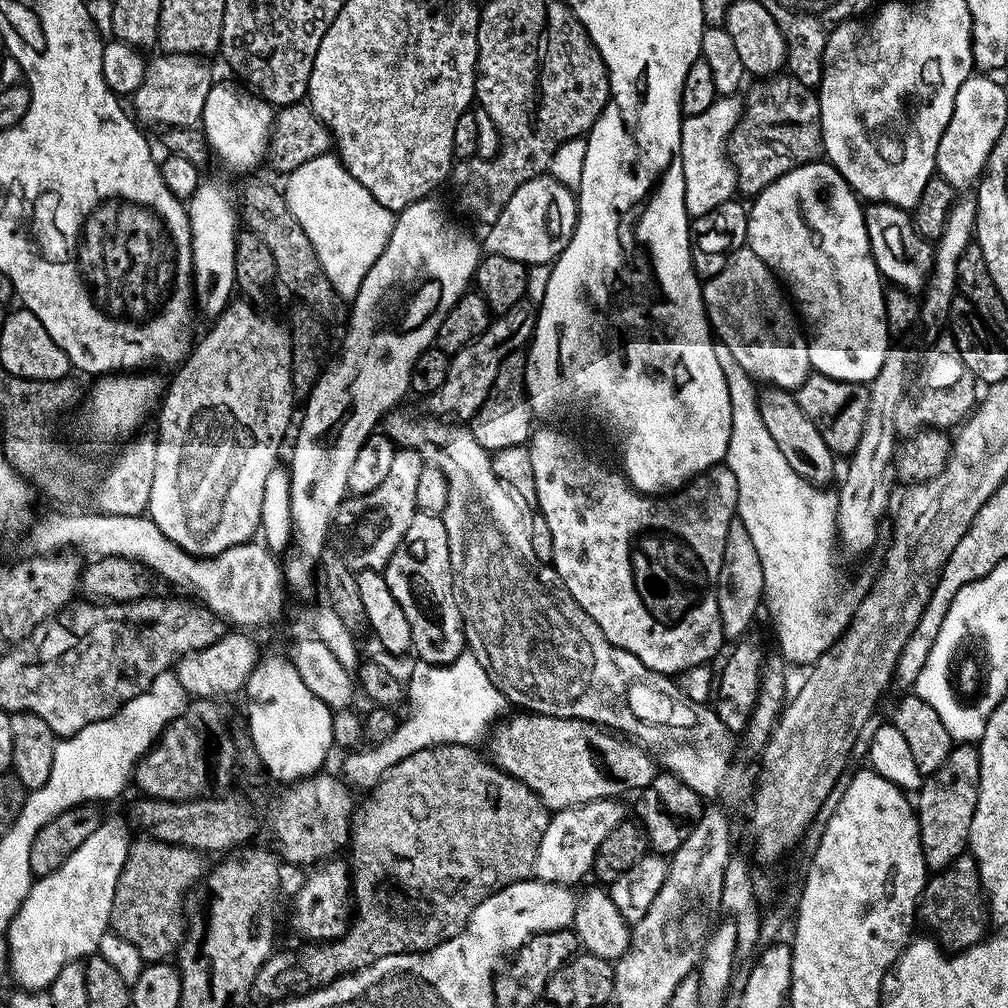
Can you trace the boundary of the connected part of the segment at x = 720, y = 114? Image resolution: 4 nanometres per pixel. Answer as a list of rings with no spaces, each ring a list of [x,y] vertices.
[[[721,95],[702,114],[684,116],[680,122],[680,161],[684,179],[684,205],[689,217],[695,218],[722,206],[738,192],[736,168],[728,156],[728,139],[740,120],[742,100],[739,95]]]

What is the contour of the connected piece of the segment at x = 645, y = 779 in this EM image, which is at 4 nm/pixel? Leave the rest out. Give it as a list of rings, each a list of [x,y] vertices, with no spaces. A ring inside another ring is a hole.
[[[520,710],[517,713],[517,716],[509,715],[487,737],[487,755],[497,768],[518,778],[518,782],[530,786],[530,790],[534,790],[536,797],[550,810],[573,808],[595,800],[620,798],[623,797],[623,792],[635,793],[641,788],[650,786],[650,782],[656,776],[658,764],[648,749],[640,747],[635,740],[629,740],[623,734],[617,734],[585,720],[567,720],[527,710]]]

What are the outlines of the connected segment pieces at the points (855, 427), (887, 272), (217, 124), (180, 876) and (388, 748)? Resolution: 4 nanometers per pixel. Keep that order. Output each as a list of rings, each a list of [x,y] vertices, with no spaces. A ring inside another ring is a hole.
[[[813,371],[802,386],[794,389],[798,406],[802,406],[802,414],[806,414],[806,418],[818,426],[818,434],[822,434],[826,446],[837,457],[851,454],[858,446],[858,438],[862,438],[862,426],[866,426],[868,389],[868,384],[835,380],[818,371]]]
[[[872,202],[864,208],[864,225],[872,257],[881,277],[889,285],[902,288],[906,292],[923,293],[933,264],[934,248],[916,229],[913,217],[905,209],[893,204]]]
[[[240,82],[235,83],[213,83],[210,94],[206,94],[202,131],[215,159],[217,156],[232,172],[248,172],[265,163],[268,137],[272,135],[274,123],[274,108],[251,88]]]
[[[133,839],[128,845],[126,862],[114,890],[110,928],[130,942],[144,962],[164,962],[175,957],[184,940],[186,911],[184,895],[195,886],[204,872],[201,853],[161,840]]]
[[[464,651],[452,664],[427,664],[421,659],[415,663],[412,677],[406,680],[406,696],[413,702],[412,713],[405,720],[401,719],[394,732],[388,734],[384,741],[349,751],[345,755],[348,757],[344,760],[342,776],[353,789],[375,788],[391,768],[402,762],[402,758],[410,758],[410,754],[418,754],[418,750],[423,748],[432,748],[436,744],[479,745],[479,740],[481,743],[493,725],[505,715],[504,695],[498,686],[494,686],[486,670],[482,670],[472,652]]]

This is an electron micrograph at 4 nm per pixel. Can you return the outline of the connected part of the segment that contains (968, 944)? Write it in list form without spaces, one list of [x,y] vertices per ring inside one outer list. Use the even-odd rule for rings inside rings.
[[[972,855],[954,858],[950,866],[940,872],[932,872],[924,881],[918,905],[918,920],[928,927],[927,935],[948,954],[964,952],[985,939],[990,921],[982,882],[978,878],[978,862],[974,862]]]

